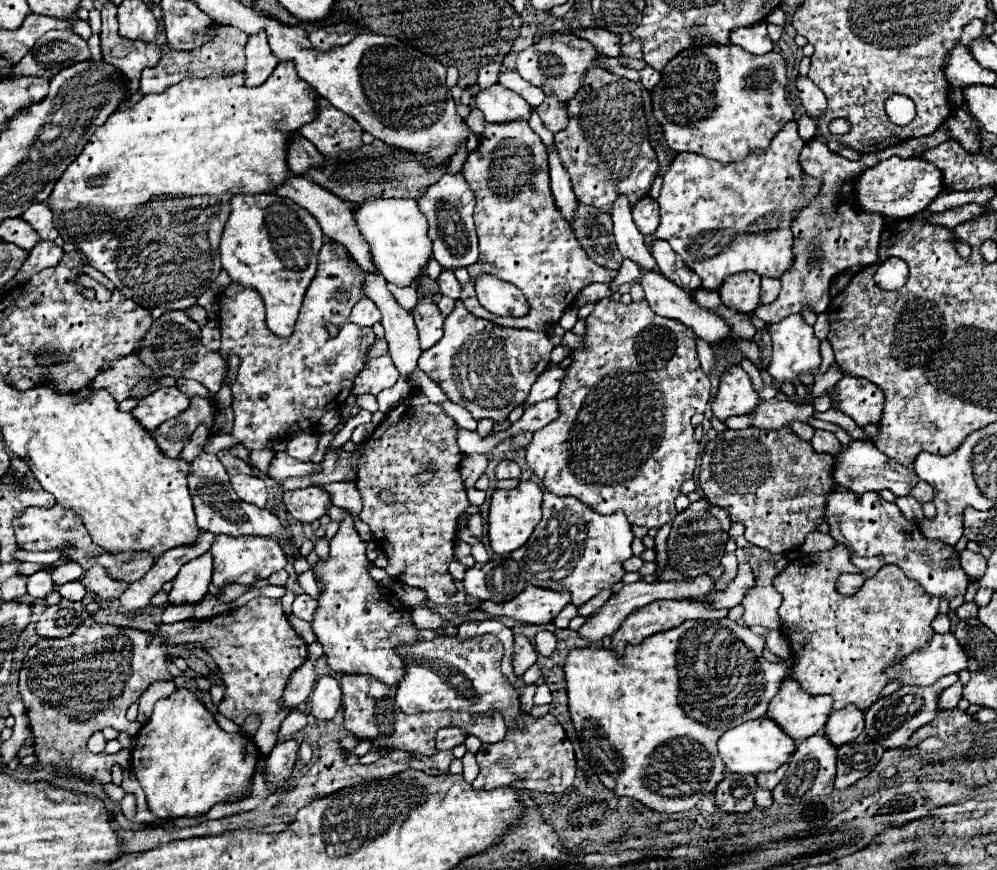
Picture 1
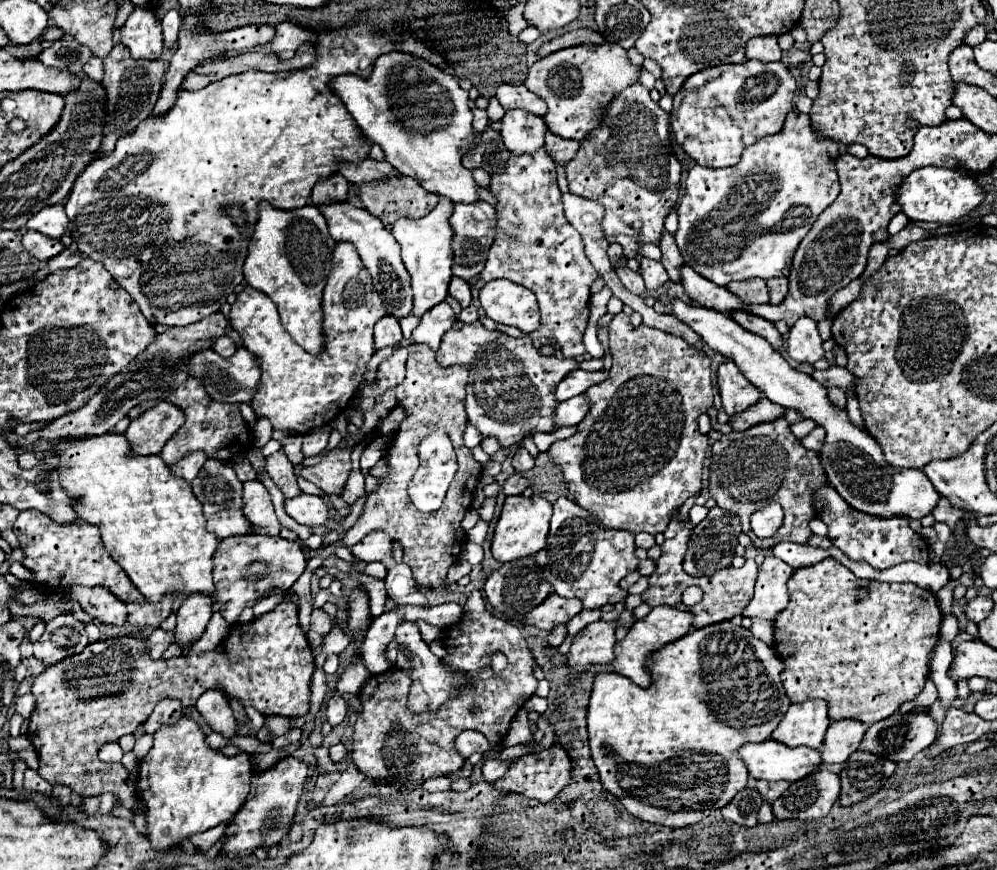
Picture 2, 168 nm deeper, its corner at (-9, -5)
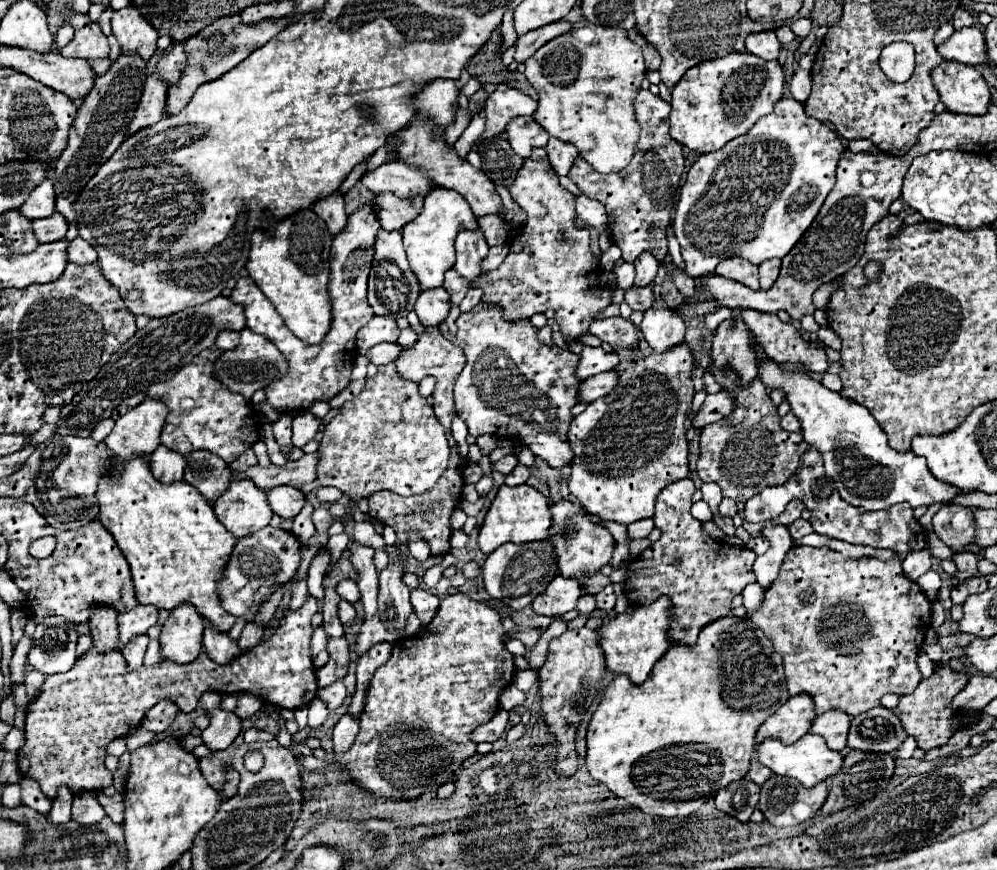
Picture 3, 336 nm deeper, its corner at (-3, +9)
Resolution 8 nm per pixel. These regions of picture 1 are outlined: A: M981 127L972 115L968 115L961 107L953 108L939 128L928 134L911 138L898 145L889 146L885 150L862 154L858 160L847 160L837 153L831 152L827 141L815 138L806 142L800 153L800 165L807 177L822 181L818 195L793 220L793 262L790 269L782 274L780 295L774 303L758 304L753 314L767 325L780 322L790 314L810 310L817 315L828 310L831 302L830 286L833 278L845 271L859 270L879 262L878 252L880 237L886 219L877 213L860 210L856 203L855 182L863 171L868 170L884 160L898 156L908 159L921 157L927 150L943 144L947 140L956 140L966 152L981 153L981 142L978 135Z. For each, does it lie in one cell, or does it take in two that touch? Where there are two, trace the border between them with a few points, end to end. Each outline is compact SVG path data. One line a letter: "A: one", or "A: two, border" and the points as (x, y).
A: one

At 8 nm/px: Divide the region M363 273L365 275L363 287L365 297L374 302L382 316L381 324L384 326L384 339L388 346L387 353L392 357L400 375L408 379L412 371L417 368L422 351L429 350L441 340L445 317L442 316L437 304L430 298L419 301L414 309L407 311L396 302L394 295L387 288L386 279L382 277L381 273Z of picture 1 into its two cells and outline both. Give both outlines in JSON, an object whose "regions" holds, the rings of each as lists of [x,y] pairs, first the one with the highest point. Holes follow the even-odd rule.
{"regions":[[[[363,273],[365,275],[365,284],[363,287],[365,297],[374,302],[382,316],[381,324],[384,326],[384,339],[388,346],[387,353],[392,357],[392,361],[396,369],[399,370],[400,375],[408,379],[412,371],[417,368],[418,360],[420,359],[420,355],[422,355],[414,317],[411,311],[407,311],[396,302],[394,295],[392,295],[387,288],[386,279],[382,277],[381,273]]],[[[430,298],[419,301],[411,313],[414,317],[421,350],[429,350],[443,336],[445,317],[442,316],[437,304]]]]}

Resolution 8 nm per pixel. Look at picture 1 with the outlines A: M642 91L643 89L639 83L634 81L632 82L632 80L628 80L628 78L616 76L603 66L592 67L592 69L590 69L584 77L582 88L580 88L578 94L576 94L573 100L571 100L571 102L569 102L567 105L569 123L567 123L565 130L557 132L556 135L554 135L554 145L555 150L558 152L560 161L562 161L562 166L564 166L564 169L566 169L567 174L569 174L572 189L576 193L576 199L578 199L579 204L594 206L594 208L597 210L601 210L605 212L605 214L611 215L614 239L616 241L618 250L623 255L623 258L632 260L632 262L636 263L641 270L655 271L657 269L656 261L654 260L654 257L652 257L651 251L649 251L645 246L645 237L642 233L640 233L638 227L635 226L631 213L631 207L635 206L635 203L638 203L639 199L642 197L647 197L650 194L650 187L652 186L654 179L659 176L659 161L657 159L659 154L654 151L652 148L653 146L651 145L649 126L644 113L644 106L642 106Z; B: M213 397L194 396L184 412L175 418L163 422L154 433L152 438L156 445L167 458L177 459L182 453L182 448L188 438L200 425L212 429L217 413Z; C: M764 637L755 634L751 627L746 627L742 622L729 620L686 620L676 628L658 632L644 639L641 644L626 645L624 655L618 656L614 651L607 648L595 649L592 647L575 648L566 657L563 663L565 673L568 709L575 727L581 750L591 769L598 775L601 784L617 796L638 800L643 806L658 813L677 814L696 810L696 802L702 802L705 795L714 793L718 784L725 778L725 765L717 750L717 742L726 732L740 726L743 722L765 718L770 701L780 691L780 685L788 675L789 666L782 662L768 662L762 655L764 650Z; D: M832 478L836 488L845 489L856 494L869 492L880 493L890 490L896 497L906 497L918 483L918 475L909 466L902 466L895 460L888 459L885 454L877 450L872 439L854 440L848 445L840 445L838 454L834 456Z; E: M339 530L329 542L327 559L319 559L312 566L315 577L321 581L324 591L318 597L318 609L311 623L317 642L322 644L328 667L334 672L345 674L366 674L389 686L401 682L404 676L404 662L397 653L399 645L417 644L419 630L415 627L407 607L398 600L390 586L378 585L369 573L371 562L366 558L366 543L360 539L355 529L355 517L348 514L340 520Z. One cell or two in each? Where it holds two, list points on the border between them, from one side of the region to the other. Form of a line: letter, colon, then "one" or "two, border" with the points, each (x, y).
A: two, border (631, 206), (626, 196), (624, 194), (620, 195), (613, 202), (610, 210), (611, 214)
B: one
C: one
D: one
E: one

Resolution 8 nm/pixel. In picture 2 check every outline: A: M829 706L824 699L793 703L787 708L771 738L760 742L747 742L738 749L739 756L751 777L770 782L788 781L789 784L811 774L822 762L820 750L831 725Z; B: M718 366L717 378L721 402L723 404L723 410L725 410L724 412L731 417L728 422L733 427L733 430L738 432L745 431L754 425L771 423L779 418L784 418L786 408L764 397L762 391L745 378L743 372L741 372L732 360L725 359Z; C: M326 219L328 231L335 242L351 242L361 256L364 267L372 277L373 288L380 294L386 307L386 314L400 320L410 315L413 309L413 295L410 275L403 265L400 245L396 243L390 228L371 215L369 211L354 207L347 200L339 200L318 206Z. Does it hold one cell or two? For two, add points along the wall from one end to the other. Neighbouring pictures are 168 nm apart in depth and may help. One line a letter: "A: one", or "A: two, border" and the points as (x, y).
A: two, border (771, 738), (779, 740), (788, 746), (806, 745), (819, 750)
B: two, border (763, 395), (746, 409), (731, 417)
C: one

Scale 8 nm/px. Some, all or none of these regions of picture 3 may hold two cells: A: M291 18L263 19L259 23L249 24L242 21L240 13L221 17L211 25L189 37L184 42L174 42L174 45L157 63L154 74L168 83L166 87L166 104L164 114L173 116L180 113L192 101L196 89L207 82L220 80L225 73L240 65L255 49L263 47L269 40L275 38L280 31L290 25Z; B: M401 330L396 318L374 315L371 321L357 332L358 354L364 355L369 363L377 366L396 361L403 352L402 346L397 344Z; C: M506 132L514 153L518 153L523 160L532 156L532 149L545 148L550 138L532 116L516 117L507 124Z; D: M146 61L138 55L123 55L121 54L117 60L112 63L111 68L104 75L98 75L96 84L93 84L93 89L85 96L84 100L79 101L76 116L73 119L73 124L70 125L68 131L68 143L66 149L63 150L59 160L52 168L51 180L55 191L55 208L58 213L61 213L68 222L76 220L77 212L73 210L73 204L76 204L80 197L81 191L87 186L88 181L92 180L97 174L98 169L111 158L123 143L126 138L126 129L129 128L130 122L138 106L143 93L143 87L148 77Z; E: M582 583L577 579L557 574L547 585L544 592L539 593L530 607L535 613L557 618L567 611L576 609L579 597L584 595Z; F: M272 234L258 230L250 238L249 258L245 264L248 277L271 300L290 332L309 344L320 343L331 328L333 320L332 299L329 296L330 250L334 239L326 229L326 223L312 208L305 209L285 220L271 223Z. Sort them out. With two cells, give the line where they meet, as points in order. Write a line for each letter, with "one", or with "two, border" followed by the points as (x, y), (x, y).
A: two, border (184, 42), (183, 50), (186, 63), (180, 70), (178, 79), (168, 83)
B: two, border (396, 343), (379, 342), (371, 346), (364, 354)
C: one
D: one
E: one
F: one

